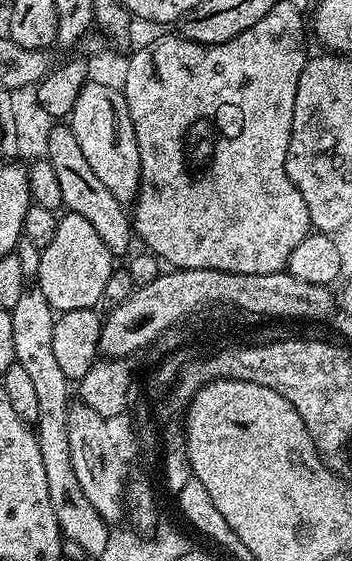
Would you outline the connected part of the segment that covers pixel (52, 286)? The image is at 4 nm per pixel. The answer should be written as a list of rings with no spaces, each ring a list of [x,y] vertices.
[[[65,213],[58,218],[55,237],[51,245],[40,248],[41,260],[37,263],[37,279],[35,286],[47,297],[47,301],[53,307],[54,312],[60,313],[71,309],[96,308],[103,300],[103,289],[107,286],[107,277],[115,270],[115,256],[107,249],[99,233],[95,231],[91,221],[72,213]]]

